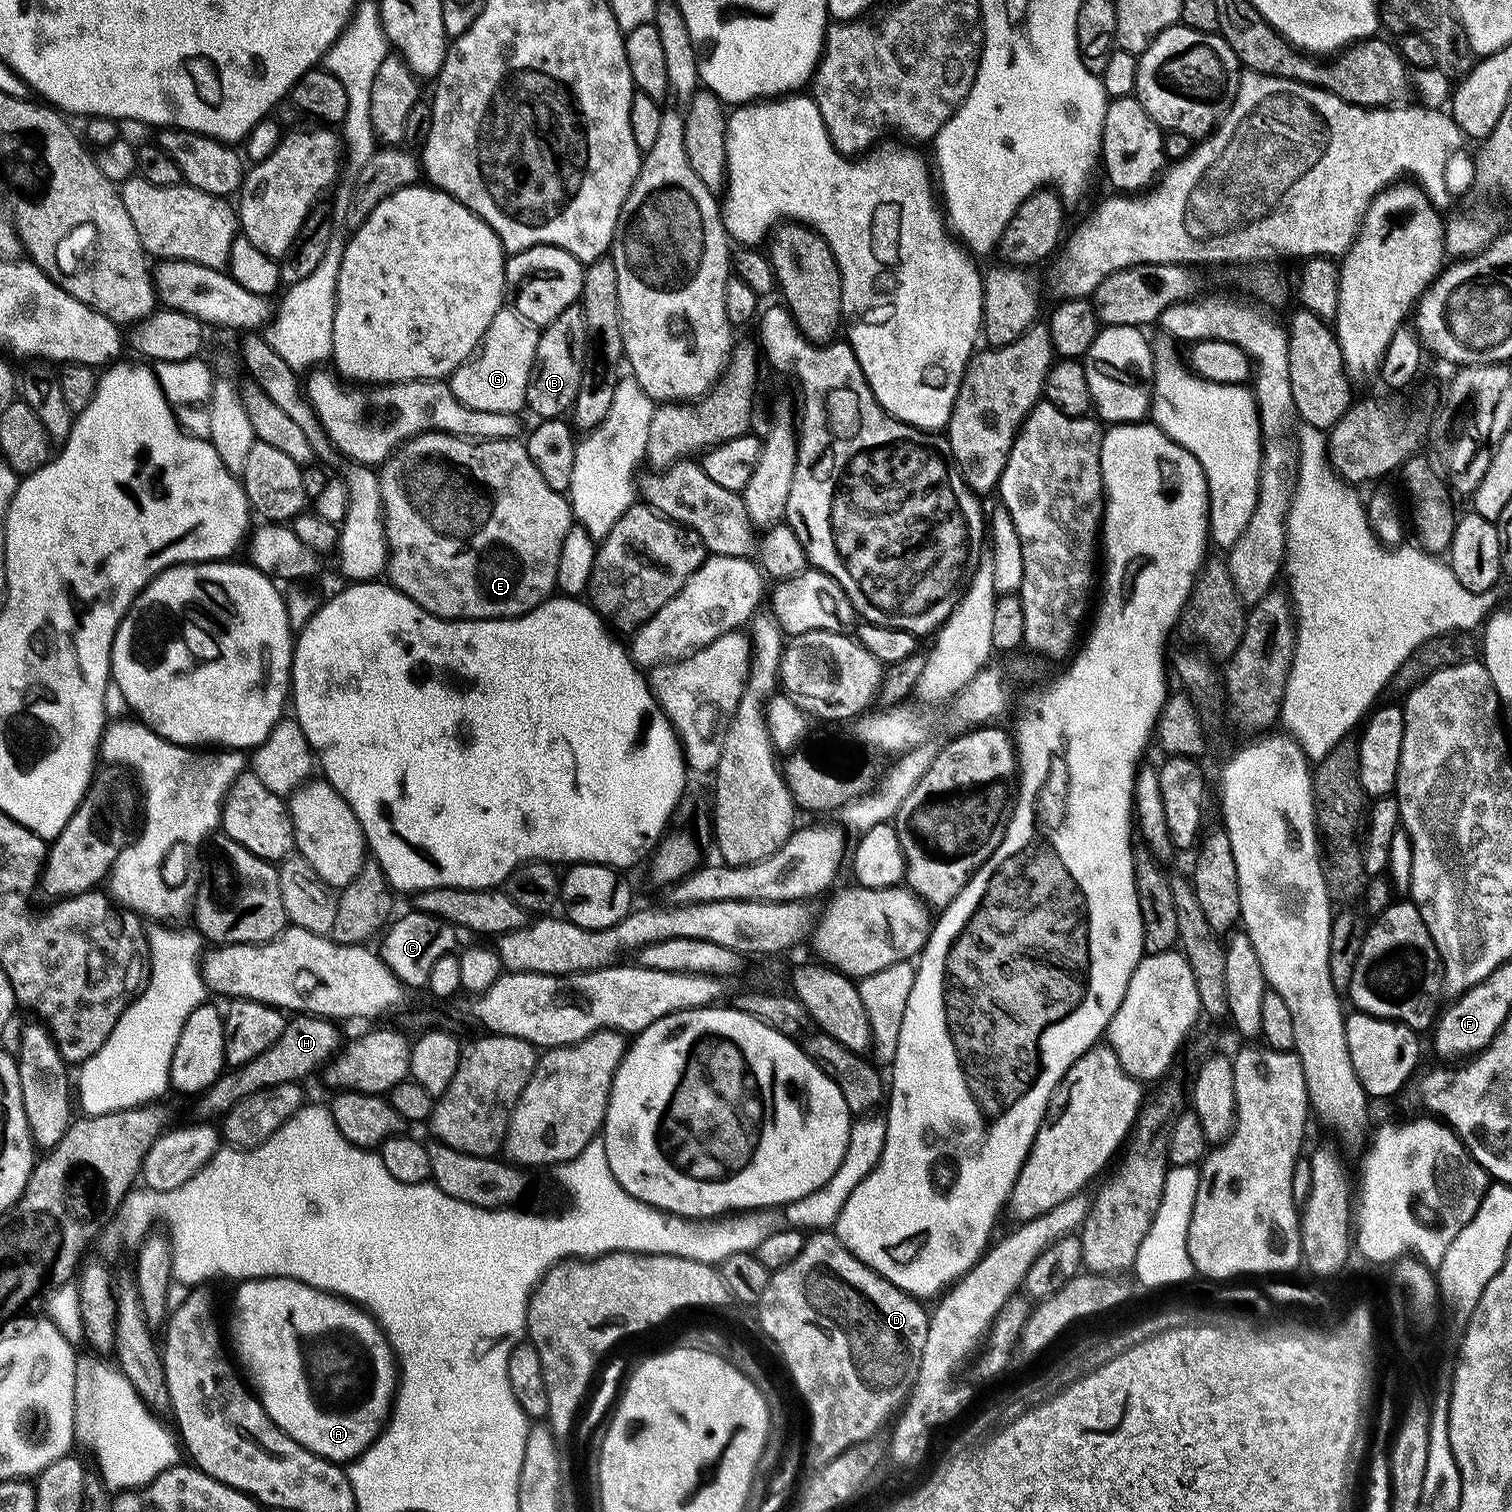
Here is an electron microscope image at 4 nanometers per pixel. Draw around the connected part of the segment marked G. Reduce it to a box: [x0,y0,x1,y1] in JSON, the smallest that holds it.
[447,306,539,414]

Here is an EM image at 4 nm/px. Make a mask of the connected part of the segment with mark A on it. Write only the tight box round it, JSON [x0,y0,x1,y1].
[226,1276,398,1462]

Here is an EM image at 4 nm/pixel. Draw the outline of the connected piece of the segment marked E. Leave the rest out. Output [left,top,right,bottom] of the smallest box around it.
[378,432,574,620]

